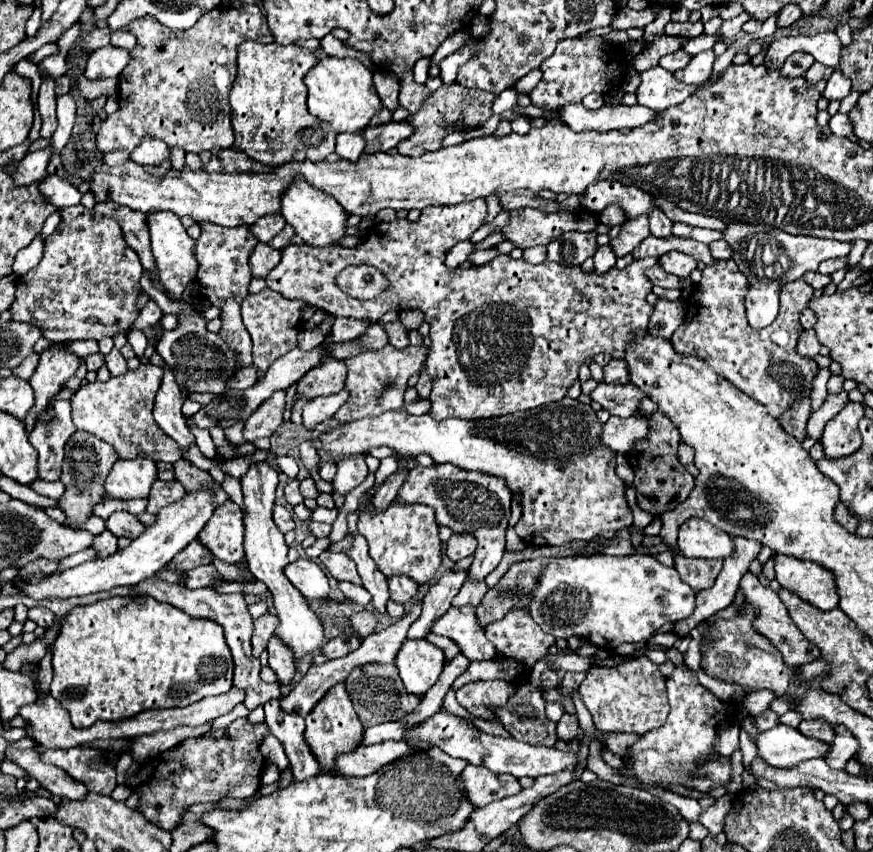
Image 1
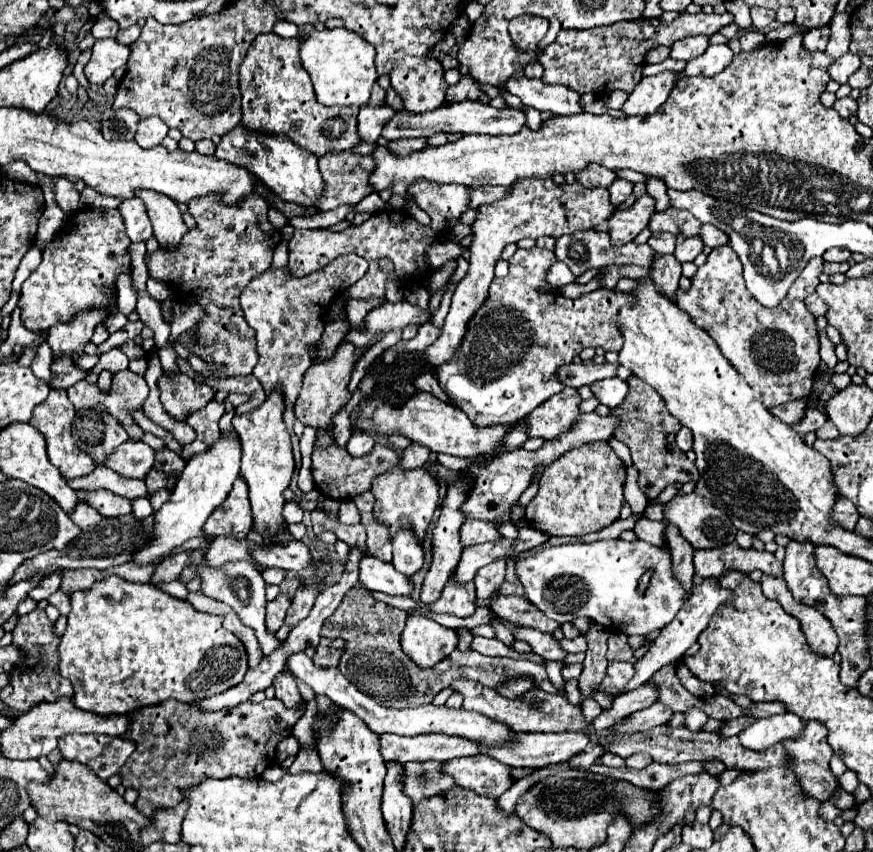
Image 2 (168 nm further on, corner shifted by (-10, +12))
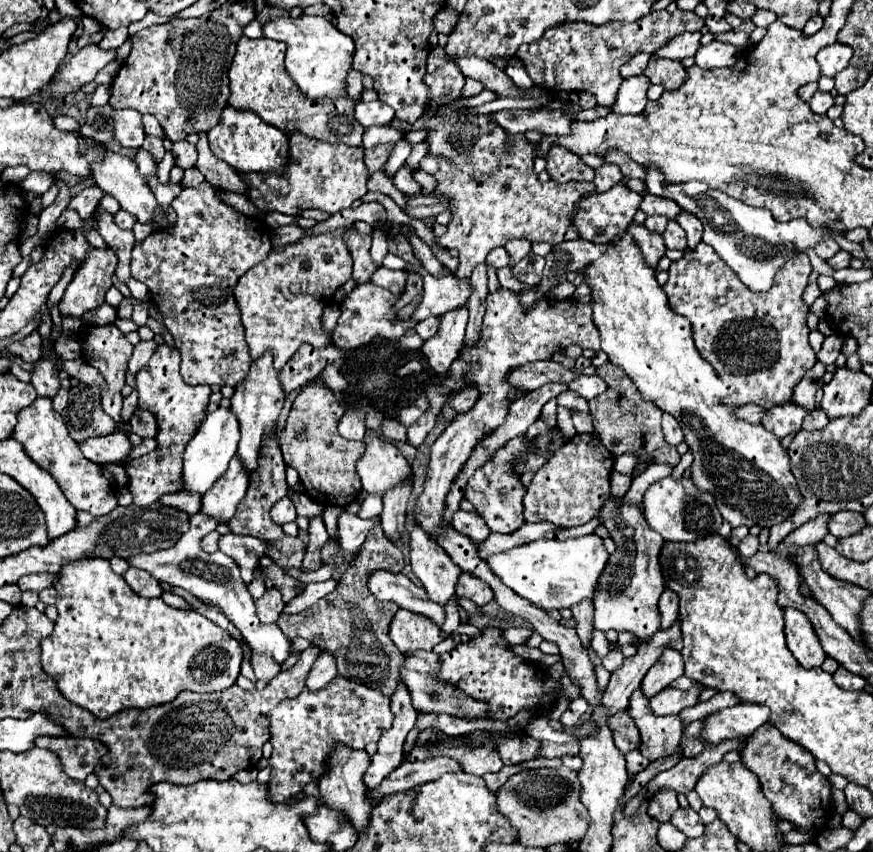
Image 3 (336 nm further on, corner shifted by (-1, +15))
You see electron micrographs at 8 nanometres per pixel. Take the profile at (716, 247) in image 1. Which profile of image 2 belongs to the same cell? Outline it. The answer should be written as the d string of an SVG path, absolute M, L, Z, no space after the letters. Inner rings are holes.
M702 224L700 228L700 238L704 242L704 246L710 246L710 248L716 248L716 246L722 246L726 244L726 236L720 228L716 226L710 226L710 224Z

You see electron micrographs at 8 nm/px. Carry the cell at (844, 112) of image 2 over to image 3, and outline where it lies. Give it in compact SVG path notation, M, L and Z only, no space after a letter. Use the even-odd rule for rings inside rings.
M817 91L811 99L809 99L809 105L815 113L827 113L827 109L831 105L835 105L835 99L831 93L823 93L823 91Z

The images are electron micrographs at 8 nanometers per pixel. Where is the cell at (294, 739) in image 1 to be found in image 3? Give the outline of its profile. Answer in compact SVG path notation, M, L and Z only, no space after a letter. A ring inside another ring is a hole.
M251 653L251 665L253 665L257 679L261 679L265 683L269 683L271 679L275 679L281 673L281 667L275 665L275 661L271 661L271 657L267 657L267 653Z

